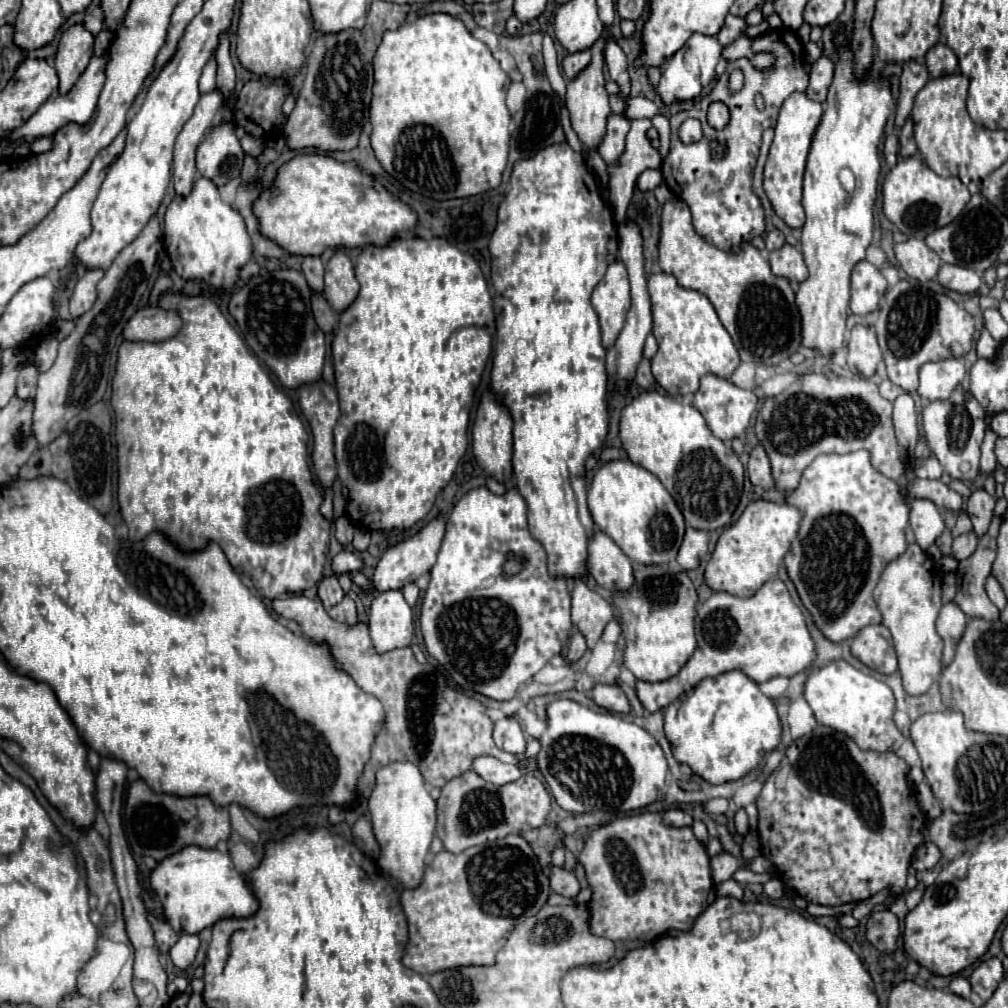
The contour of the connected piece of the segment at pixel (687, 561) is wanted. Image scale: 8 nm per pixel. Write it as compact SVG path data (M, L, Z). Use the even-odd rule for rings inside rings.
M687 527L683 545L679 549L677 561L683 569L695 569L701 561L701 557L707 553L707 545L709 545L709 533L701 531L701 529L691 529Z

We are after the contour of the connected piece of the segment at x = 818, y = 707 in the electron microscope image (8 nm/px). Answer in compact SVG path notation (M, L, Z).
M845 659L831 661L809 673L805 683L805 699L813 709L817 723L847 733L847 737L851 737L861 749L897 751L905 739L891 719L895 711L893 691L875 677L851 667Z

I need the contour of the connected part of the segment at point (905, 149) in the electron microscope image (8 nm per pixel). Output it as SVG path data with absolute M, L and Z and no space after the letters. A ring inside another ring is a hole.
M907 119L899 133L899 157L913 157L917 153L917 145L913 139L913 121Z

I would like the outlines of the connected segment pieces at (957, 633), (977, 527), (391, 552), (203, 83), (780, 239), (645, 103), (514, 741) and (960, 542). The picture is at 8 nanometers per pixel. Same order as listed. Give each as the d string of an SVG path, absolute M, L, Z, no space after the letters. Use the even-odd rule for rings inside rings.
M955 603L943 605L939 619L937 619L937 633L943 639L943 667L951 665L951 661L955 657L957 641L963 635L965 623L967 623L967 617Z
M975 489L969 495L967 513L973 521L973 531L977 533L979 539L989 529L989 523L991 523L991 517L993 517L993 507L995 507L995 499L985 489Z
M437 515L435 519L431 519L419 533L415 533L409 541L401 541L393 547L389 547L381 561L375 567L373 573L373 585L377 591L389 591L389 589L401 589L407 583L413 583L415 579L419 579L421 575L429 573L431 567L435 565L441 541L445 537L445 517Z
M211 59L205 69L203 69L203 75L199 79L199 91L201 93L207 93L207 91L213 91L217 85L215 85L215 71L217 71L217 65L215 65L215 59Z
M773 229L773 231L769 231L769 233L765 235L765 247L767 247L769 251L779 249L783 243L785 243L785 235L783 235L779 229Z
M625 97L625 115L629 119L641 119L641 117L653 117L661 111L661 107L657 107L653 101L645 99L645 97Z
M505 717L505 719L495 721L493 739L495 739L495 745L499 749L509 751L513 755L523 755L523 751L525 751L525 735L523 735L523 729L511 717Z
M971 531L971 533L965 533L965 535L959 535L957 539L953 539L953 557L957 559L957 561L963 561L963 559L967 559L973 551L975 551L975 547L977 547L977 537L975 537L975 533Z

